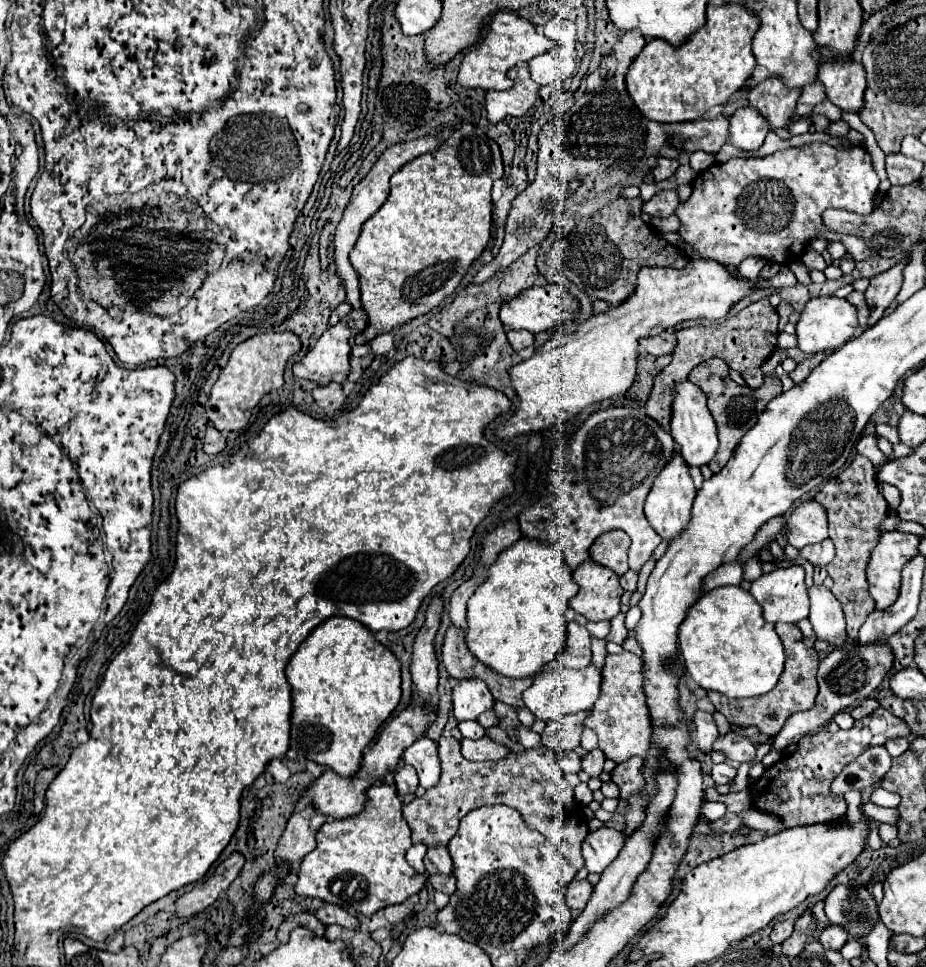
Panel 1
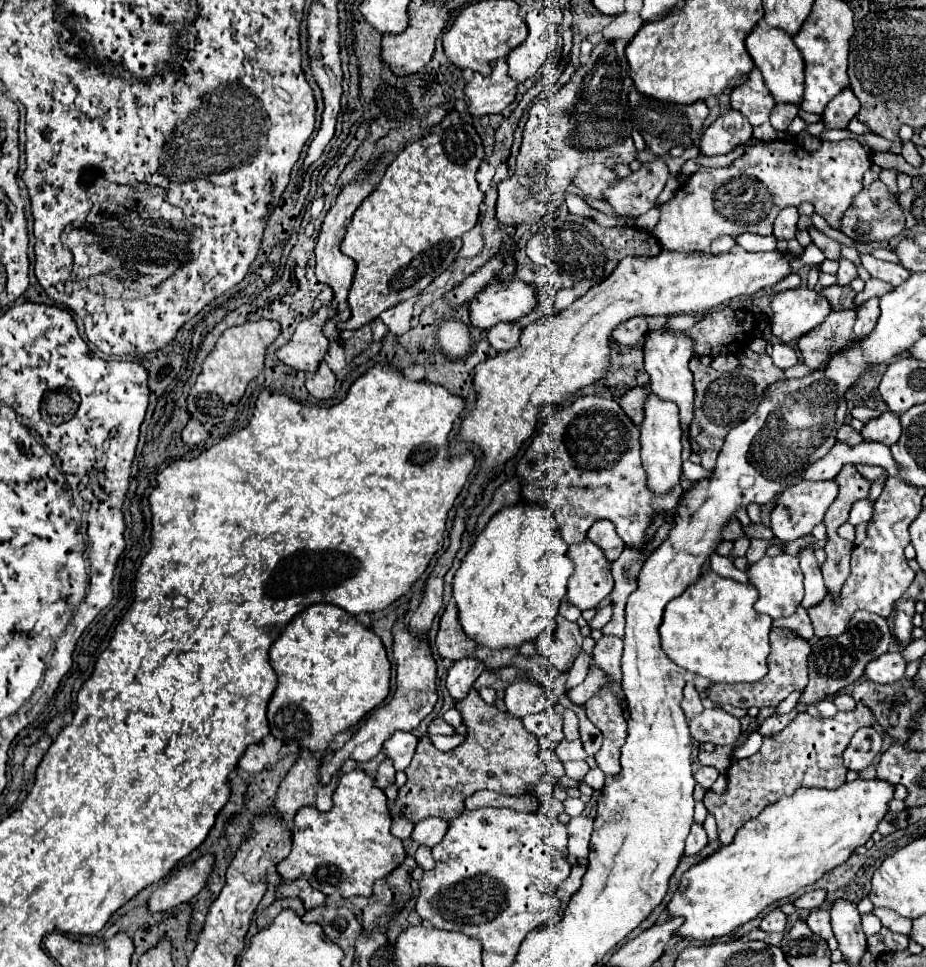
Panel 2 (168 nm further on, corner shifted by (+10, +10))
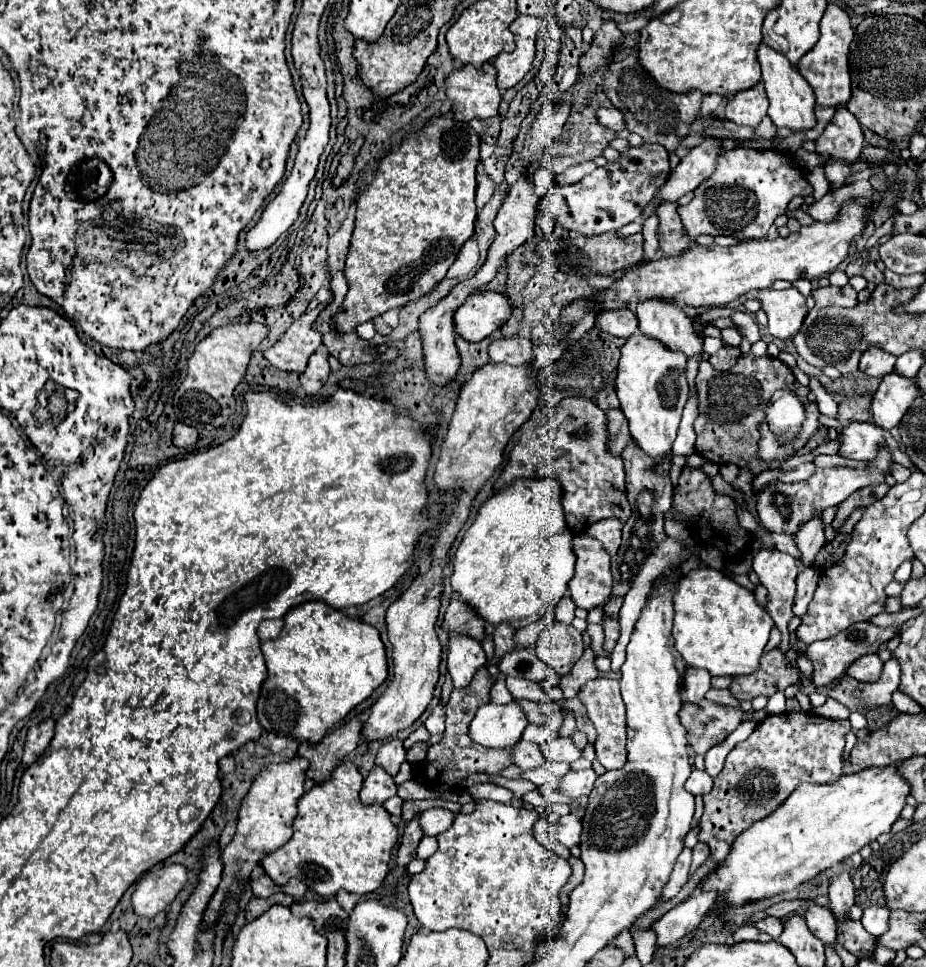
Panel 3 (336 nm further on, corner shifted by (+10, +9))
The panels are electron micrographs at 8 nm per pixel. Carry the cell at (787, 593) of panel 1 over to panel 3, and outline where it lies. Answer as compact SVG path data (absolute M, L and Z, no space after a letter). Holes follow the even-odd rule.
M762 548L754 556L752 568L760 578L760 584L768 590L766 610L770 618L774 620L782 636L788 634L788 624L794 616L792 612L792 602L794 602L794 592L796 592L794 580L798 574L796 558L778 550Z

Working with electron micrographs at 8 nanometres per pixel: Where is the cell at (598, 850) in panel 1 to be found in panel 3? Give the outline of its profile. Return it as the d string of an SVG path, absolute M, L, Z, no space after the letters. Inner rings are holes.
M574 814L562 816L562 818L554 824L554 834L556 834L556 840L558 840L560 844L564 844L566 848L578 846L580 834L582 834L582 822L580 822L580 818L574 816Z

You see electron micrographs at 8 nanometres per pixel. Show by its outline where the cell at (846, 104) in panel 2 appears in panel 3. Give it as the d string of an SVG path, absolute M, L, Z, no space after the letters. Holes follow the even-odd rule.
M836 106L832 122L824 128L814 144L816 152L826 158L844 158L854 162L864 146L864 136L854 114L850 114L846 106Z

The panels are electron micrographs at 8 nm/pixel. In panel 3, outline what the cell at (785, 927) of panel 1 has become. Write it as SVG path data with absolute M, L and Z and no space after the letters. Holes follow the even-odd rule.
M766 916L766 918L762 918L762 920L758 920L758 922L756 922L756 928L758 928L758 930L762 930L762 932L766 932L766 934L770 934L770 936L776 940L776 938L782 934L784 924L782 924L782 920L780 920L780 918Z

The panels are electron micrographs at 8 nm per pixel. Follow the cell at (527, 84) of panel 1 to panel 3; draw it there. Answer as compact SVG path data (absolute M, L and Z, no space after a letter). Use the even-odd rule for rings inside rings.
M486 62L482 68L466 64L446 78L446 96L454 104L452 110L456 120L470 122L472 118L492 118L498 114L502 94L496 76L496 66Z

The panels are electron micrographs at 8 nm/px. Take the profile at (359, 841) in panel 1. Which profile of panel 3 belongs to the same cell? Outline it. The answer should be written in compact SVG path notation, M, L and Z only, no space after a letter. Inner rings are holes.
M344 762L332 772L330 782L314 786L300 798L292 826L294 836L262 860L266 874L276 884L284 886L290 878L298 878L322 898L334 898L338 890L370 894L382 886L390 870L398 830L382 804L366 806L360 802L362 782L358 768L352 762Z

